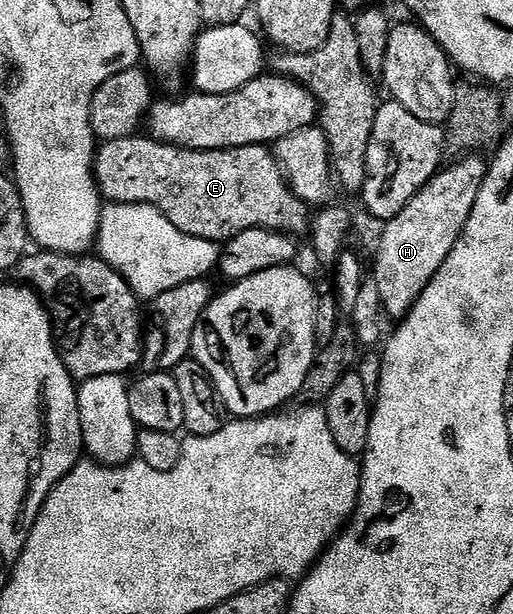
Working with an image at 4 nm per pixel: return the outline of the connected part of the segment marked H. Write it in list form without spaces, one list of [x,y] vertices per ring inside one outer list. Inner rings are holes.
[[[463,155],[455,160],[459,161],[453,162],[448,169],[447,166],[440,168],[430,183],[421,187],[421,191],[417,191],[417,195],[409,199],[409,203],[396,217],[382,226],[383,234],[379,237],[379,250],[375,253],[373,279],[377,283],[377,291],[381,291],[383,312],[388,318],[402,319],[407,316],[413,303],[417,303],[421,291],[429,287],[433,275],[441,271],[441,263],[449,259],[449,251],[453,251],[457,239],[463,233],[465,223],[473,211],[473,203],[477,203],[477,195],[487,178],[488,162],[479,155]]]

